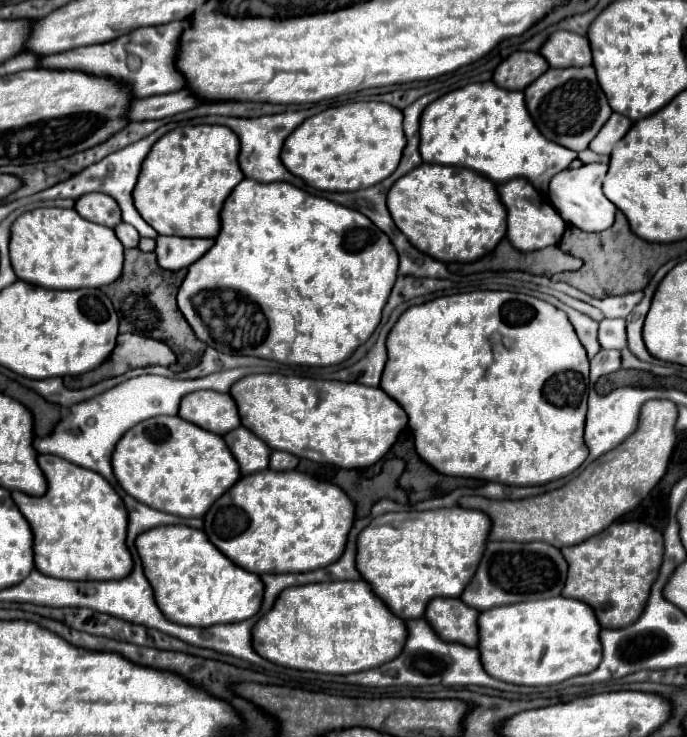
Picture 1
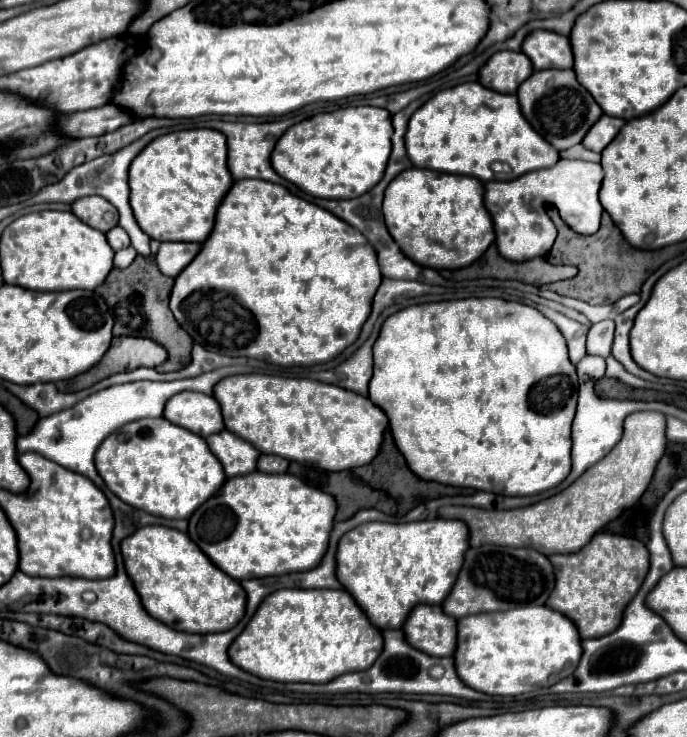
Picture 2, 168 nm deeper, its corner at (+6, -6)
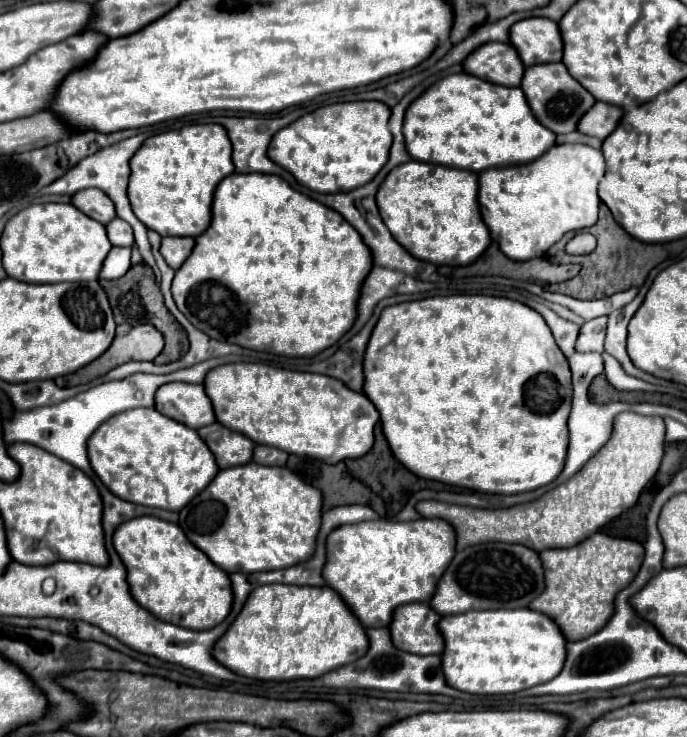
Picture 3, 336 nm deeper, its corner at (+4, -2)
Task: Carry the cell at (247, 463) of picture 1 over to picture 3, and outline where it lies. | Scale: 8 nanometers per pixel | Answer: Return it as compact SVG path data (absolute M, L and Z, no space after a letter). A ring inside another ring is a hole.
M211 423L207 427L201 427L197 429L197 433L215 455L219 467L235 467L249 463L253 459L255 443L245 435L239 435L223 427L221 423Z

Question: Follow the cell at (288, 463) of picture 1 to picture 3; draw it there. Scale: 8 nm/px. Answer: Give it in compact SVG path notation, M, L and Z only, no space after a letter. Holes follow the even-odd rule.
M257 445L255 453L253 453L253 461L255 463L263 463L263 465L279 465L283 467L287 461L287 453L275 447L267 447L267 445Z

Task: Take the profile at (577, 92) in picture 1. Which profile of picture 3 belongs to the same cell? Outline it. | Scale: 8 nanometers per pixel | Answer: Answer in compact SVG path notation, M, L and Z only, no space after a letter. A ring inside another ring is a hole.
M543 63L543 65L533 65L525 69L521 89L527 97L529 107L533 109L535 117L539 119L541 125L551 129L553 133L571 133L577 129L579 119L591 109L595 103L595 97L583 89L567 71L563 63Z

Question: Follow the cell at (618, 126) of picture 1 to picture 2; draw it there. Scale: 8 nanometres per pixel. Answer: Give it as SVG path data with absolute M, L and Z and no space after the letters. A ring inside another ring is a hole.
M601 115L601 119L591 127L591 131L585 135L583 145L595 153L601 153L617 135L617 131L621 131L621 127L625 125L623 119L619 117L609 117L609 115Z

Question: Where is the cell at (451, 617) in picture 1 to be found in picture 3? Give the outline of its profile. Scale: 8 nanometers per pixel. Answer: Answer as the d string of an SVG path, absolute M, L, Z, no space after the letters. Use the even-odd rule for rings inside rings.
M407 603L395 609L389 631L395 647L413 655L441 655L443 637L437 629L439 615L427 603Z

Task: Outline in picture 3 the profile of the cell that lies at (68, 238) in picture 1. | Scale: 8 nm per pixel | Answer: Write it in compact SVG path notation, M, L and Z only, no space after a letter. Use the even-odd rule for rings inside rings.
M31 205L13 215L1 235L3 267L9 277L27 283L87 282L97 279L111 249L105 227L73 205Z

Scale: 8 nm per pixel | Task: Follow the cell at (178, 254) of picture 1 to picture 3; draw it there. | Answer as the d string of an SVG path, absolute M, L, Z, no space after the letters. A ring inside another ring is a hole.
M163 237L161 255L167 261L167 265L177 271L185 263L185 259L193 251L193 247L195 247L193 237Z

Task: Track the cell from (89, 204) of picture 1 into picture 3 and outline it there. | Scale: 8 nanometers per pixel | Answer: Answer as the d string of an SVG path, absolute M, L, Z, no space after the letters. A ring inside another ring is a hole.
M83 189L79 193L75 193L71 197L71 203L79 209L79 211L87 211L85 215L89 215L91 219L107 225L111 219L115 219L115 205L113 201L101 191L101 189Z

